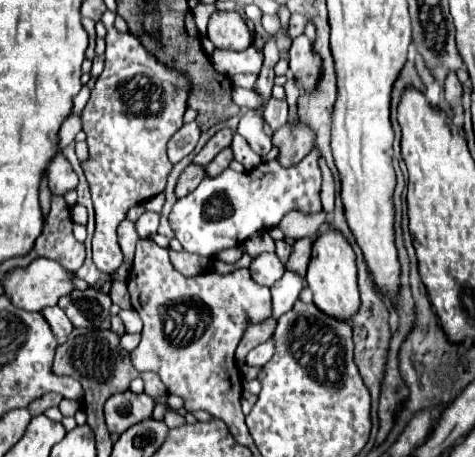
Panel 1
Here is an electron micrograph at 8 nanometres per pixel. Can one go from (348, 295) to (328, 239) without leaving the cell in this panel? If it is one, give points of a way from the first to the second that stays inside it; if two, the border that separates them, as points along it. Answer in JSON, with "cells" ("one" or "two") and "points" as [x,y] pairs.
{"cells":"one","points":[[335,283]]}

